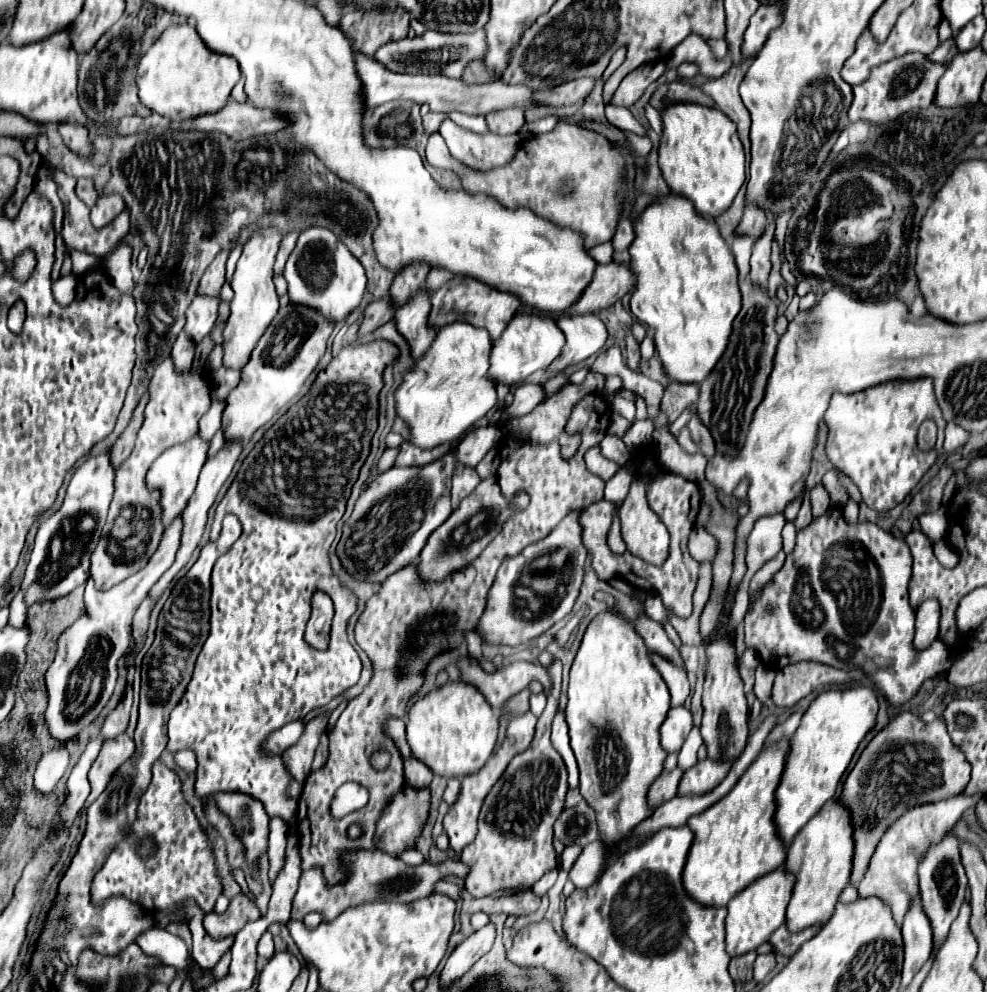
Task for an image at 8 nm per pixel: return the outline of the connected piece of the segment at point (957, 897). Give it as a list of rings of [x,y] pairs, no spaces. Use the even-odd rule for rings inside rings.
[[[948,834],[948,836],[944,836],[944,840],[940,844],[936,844],[924,856],[922,866],[920,866],[920,900],[922,900],[922,908],[928,916],[932,932],[934,932],[934,948],[932,948],[932,956],[928,960],[928,966],[932,966],[934,954],[938,952],[938,948],[948,938],[950,926],[956,920],[956,916],[960,912],[960,906],[966,900],[966,888],[968,888],[968,876],[962,868],[960,846],[958,846],[958,840],[952,834]]]

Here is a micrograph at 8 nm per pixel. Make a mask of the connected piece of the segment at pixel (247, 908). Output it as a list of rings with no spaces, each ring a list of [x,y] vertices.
[[[236,896],[224,914],[206,914],[204,928],[212,938],[224,938],[236,934],[238,930],[244,928],[246,922],[258,918],[260,918],[258,906],[246,896]]]

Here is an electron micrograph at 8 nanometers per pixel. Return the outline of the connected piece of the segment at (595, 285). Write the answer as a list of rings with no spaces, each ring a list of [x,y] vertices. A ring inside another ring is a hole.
[[[616,262],[598,264],[590,284],[584,288],[582,296],[566,312],[542,312],[542,310],[522,304],[518,308],[518,314],[536,314],[536,316],[552,318],[552,320],[558,320],[564,314],[568,316],[590,314],[590,312],[596,314],[602,308],[608,308],[610,304],[620,300],[628,290],[632,290],[632,286],[634,286],[634,276],[628,264],[616,264]]]

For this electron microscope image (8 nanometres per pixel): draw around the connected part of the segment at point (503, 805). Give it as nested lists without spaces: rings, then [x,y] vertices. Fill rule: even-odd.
[[[556,658],[546,670],[552,686],[548,694],[548,706],[536,724],[536,736],[530,748],[508,764],[502,778],[486,796],[482,806],[484,820],[478,824],[478,836],[460,854],[460,860],[470,868],[466,876],[466,890],[472,896],[490,896],[500,890],[526,892],[546,870],[556,866],[552,826],[564,808],[564,796],[568,792],[564,760],[550,742],[550,726],[558,712],[560,698],[560,660]],[[490,812],[494,812],[492,820],[488,820]]]

